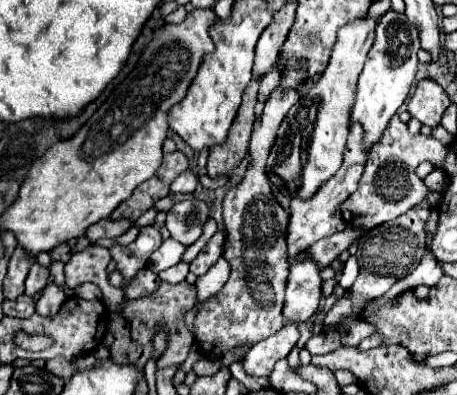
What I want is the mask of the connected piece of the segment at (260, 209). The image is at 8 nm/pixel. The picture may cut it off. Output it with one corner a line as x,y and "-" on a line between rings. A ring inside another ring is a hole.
278,86
264,102
260,118
254,122
250,136
250,166
240,184
230,188
224,198
224,224
226,244
222,256
230,262
230,278
220,292
200,304
194,316
194,340
202,358
222,358
228,350
240,346
254,346
256,342
272,336
284,326
284,284
288,280
290,260
286,252
288,212
274,198
270,180
266,176
266,160
272,144
276,142
278,128
288,110
300,100
298,90

